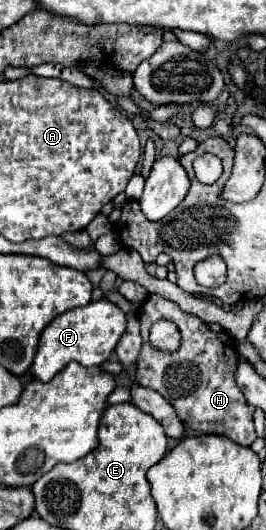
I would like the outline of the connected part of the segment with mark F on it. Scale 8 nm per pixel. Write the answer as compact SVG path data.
M105 299L91 301L85 307L61 313L41 333L39 349L31 365L31 375L45 383L51 381L69 361L77 361L85 367L101 365L115 351L117 339L121 339L123 331L125 331L125 313L115 303Z

